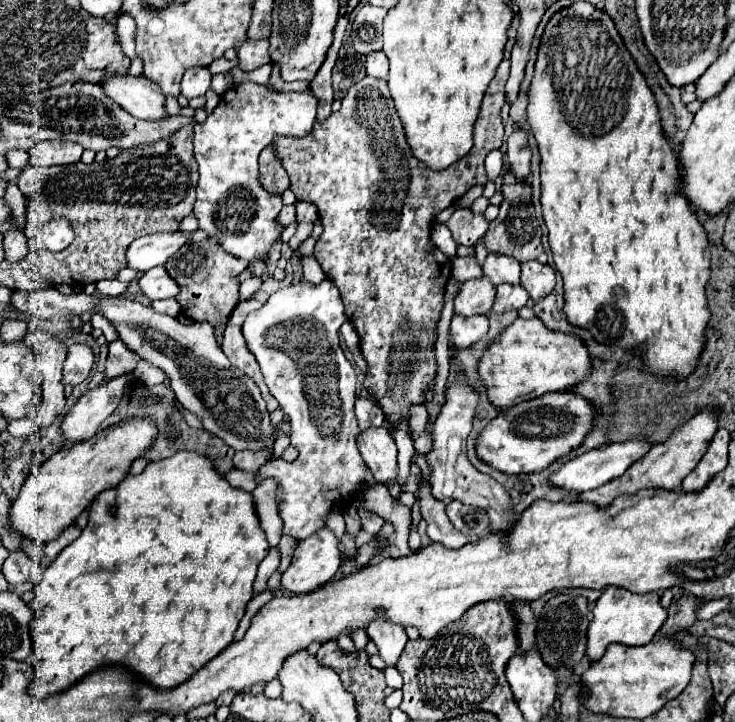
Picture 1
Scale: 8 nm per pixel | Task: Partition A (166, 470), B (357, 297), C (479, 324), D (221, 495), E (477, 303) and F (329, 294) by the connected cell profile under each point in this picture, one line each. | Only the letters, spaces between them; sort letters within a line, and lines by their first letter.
A D
B
C
E
F

